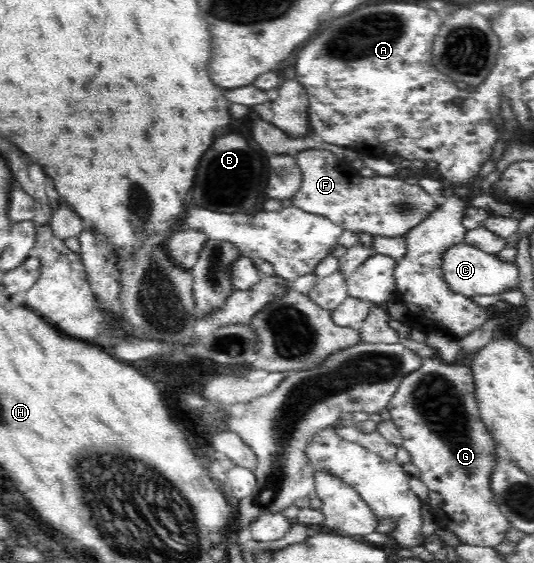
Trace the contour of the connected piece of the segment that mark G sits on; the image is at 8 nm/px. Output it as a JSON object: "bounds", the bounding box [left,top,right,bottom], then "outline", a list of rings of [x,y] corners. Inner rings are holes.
{"bounds":[387,358,512,547],"outline":[[[423,358],[420,369],[405,375],[390,399],[387,409],[391,420],[402,434],[402,447],[411,455],[412,465],[420,470],[419,477],[428,488],[427,506],[439,527],[453,530],[461,544],[496,547],[507,542],[512,525],[494,501],[490,477],[496,461],[497,445],[492,433],[481,420],[476,403],[473,371],[467,360],[447,364],[438,358]]]}

